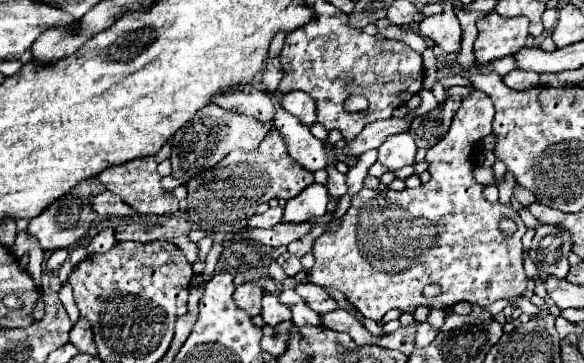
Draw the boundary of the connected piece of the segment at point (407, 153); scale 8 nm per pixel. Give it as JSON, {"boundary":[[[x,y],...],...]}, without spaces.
{"boundary":[[[400,133],[394,137],[388,137],[388,141],[384,141],[384,145],[380,145],[378,149],[378,161],[388,167],[390,171],[396,171],[404,165],[412,165],[414,163],[414,155],[416,155],[416,145],[412,141],[410,133]]]}

